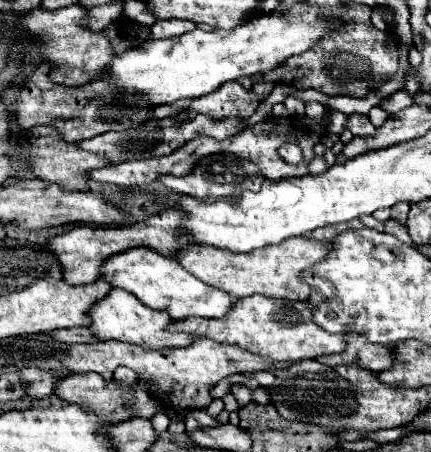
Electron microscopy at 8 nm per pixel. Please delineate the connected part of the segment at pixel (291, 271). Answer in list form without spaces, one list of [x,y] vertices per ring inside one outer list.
[[[294,236],[280,244],[264,246],[248,254],[238,254],[238,252],[234,254],[234,252],[214,248],[214,246],[204,246],[204,244],[190,244],[178,252],[176,260],[202,282],[216,288],[224,288],[234,298],[264,294],[264,296],[288,298],[288,300],[308,300],[310,288],[304,280],[300,280],[300,276],[304,270],[324,260],[324,256],[328,256],[330,250],[332,250],[330,242],[318,242],[314,238]]]

